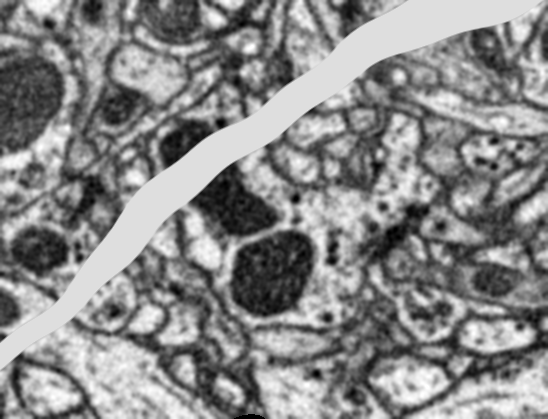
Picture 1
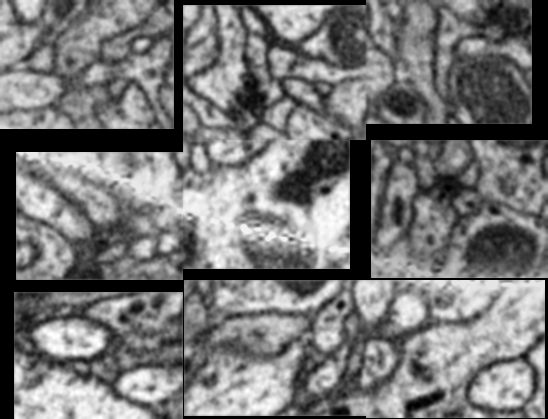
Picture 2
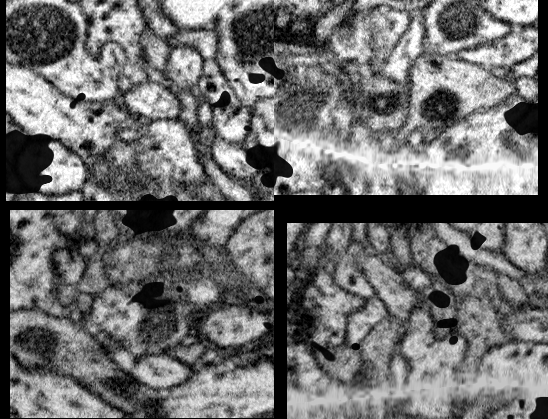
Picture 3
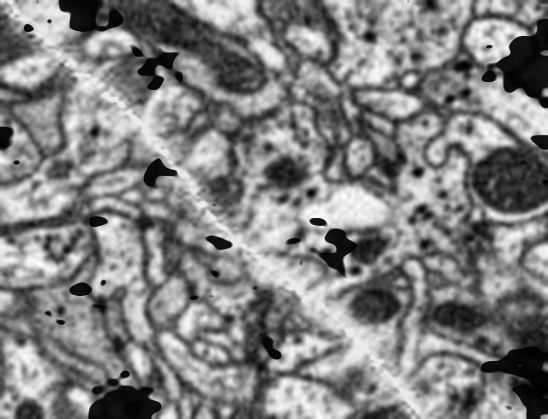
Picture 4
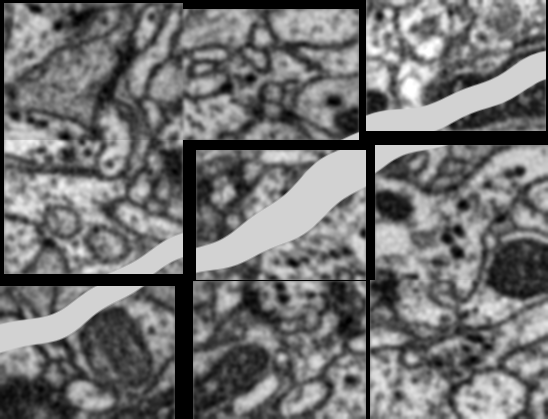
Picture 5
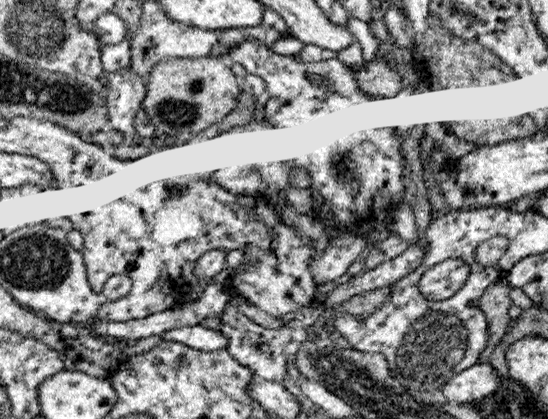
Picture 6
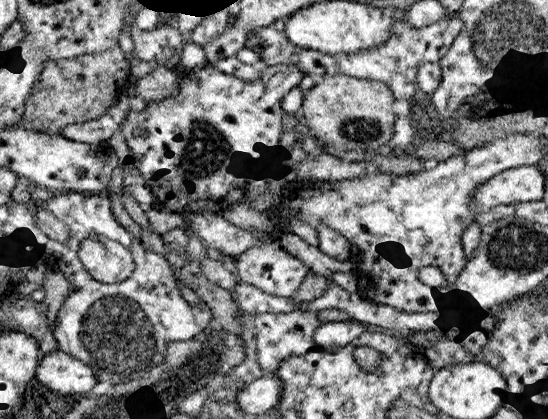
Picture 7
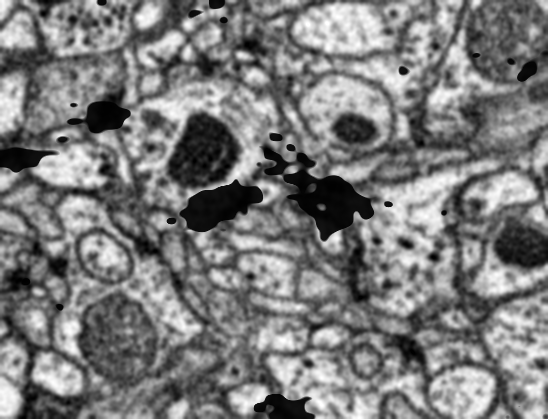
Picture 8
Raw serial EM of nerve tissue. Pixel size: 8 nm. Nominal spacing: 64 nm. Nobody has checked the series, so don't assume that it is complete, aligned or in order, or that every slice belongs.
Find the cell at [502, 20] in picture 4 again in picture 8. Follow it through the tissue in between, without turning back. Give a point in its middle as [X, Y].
[465, 394]

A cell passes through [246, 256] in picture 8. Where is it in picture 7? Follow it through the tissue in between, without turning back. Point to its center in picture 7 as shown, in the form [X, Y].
[399, 223]

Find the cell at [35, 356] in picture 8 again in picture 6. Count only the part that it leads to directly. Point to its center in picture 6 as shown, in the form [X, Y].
[481, 381]

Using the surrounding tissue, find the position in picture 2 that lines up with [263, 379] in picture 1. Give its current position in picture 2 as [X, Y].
[300, 364]

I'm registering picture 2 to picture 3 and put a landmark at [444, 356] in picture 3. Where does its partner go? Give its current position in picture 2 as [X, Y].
[107, 120]

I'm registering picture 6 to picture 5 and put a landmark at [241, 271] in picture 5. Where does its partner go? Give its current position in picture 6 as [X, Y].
[329, 275]

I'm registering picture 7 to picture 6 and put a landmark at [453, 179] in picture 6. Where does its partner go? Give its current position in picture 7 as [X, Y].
[97, 162]

